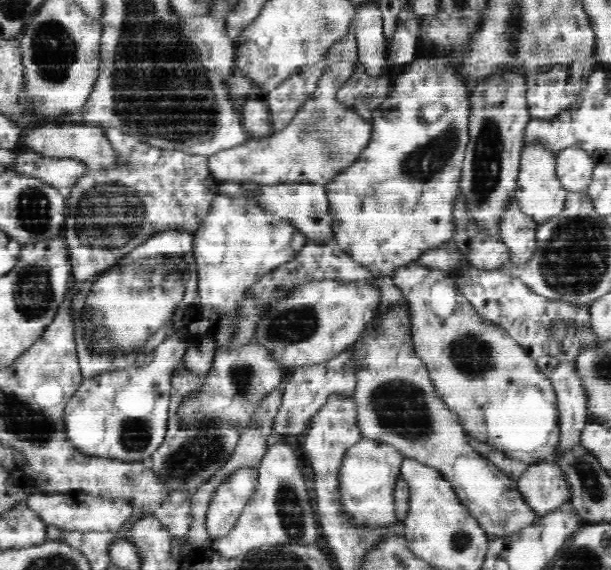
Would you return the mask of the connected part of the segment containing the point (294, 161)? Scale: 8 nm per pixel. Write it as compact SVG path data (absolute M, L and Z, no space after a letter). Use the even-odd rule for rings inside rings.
M333 62L323 69L318 86L307 99L307 104L301 106L294 118L283 130L273 132L270 136L260 139L251 138L244 144L233 146L208 158L208 169L214 178L220 182L256 182L263 185L281 183L313 183L325 186L335 180L343 170L353 166L362 156L361 152L370 144L372 123L366 117L355 114L349 107L336 99L339 88L353 76L354 65L349 62Z

